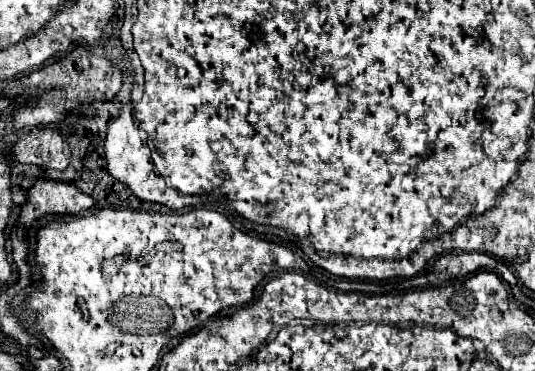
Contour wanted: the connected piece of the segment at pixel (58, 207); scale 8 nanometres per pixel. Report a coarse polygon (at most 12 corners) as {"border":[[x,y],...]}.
{"border":[[38,179],[20,213],[26,229],[46,215],[78,215],[94,199]]}

